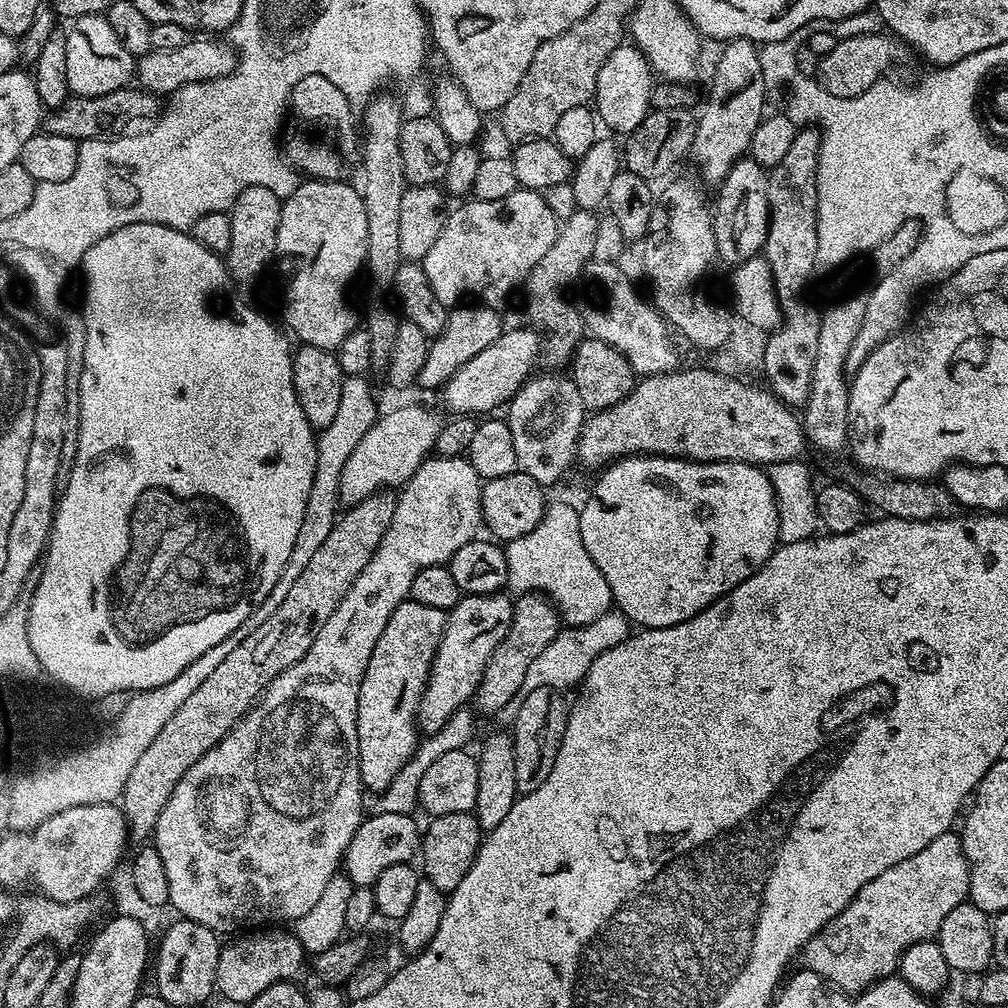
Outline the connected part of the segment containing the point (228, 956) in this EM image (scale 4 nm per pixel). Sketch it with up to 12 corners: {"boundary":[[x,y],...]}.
{"boundary":[[289,929],[235,935],[219,952],[216,992],[246,1006],[299,979]]}

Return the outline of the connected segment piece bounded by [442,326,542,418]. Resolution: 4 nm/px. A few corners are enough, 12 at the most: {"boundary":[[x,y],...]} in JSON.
{"boundary":[[509,327],[444,383],[445,406],[503,409],[533,375],[542,336]]}

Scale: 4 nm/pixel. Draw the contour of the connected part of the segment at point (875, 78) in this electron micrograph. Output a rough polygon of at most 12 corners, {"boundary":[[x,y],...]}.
{"boundary":[[891,34],[837,39],[818,83],[834,98],[866,94],[910,55]]}

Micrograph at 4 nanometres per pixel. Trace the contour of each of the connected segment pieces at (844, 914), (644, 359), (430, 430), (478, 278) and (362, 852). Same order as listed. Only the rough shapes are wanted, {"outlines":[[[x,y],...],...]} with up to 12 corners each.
{"outlines":[[[955,831],[882,870],[802,949],[859,994],[968,900]],[[614,260],[582,273],[585,329],[637,377],[681,367],[668,321]],[[436,412],[377,415],[346,460],[340,503],[399,490],[433,455]],[[517,187],[447,213],[422,267],[438,302],[503,309],[558,222]],[[377,811],[360,821],[343,875],[371,886],[409,863],[422,828],[409,814]]]}

